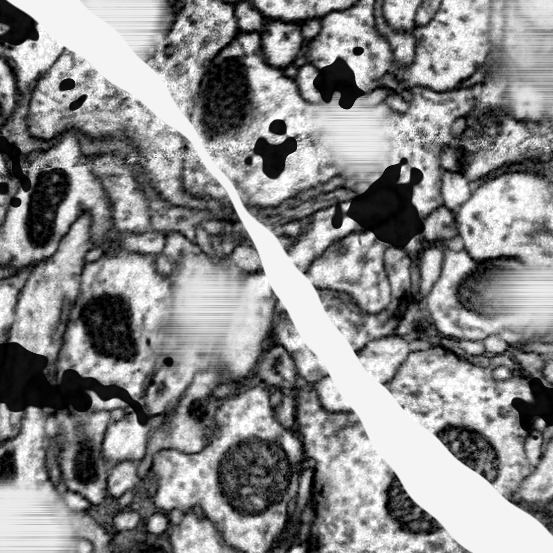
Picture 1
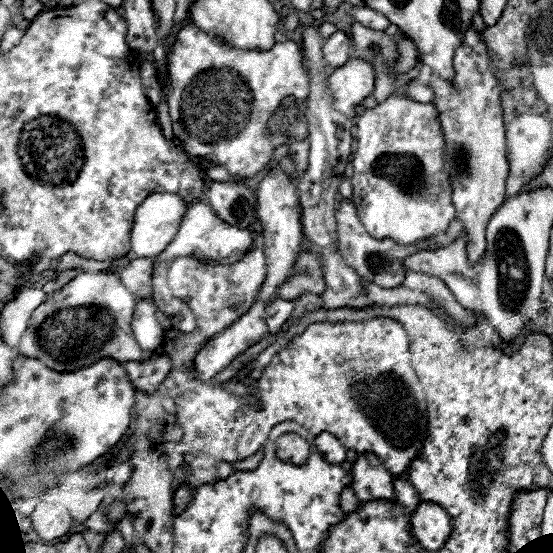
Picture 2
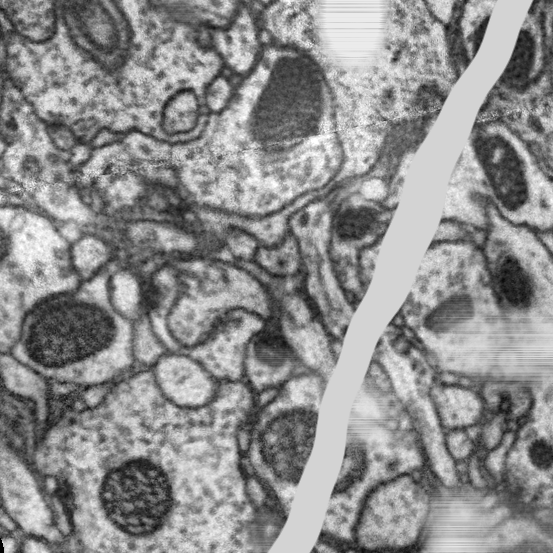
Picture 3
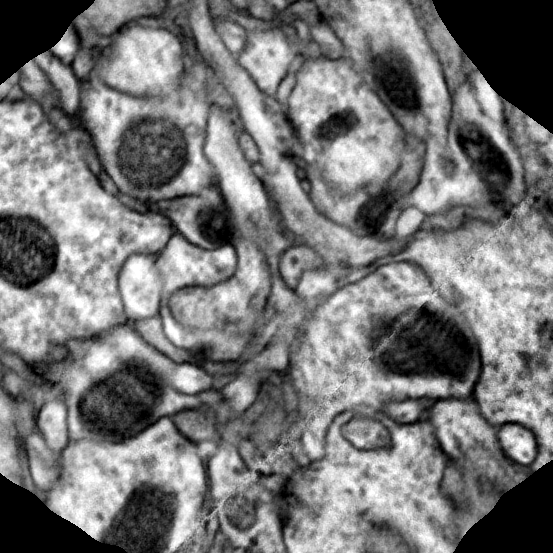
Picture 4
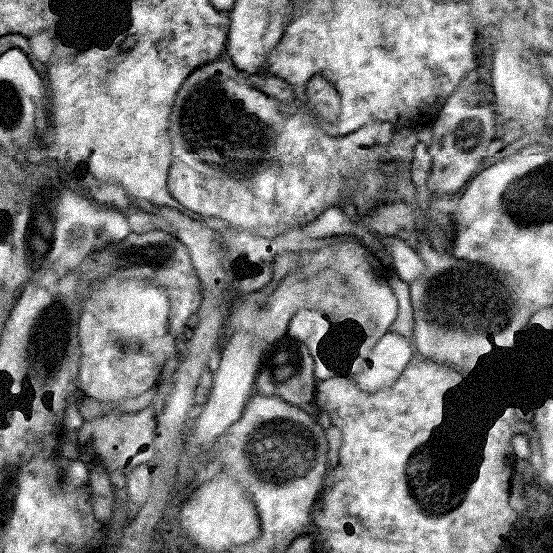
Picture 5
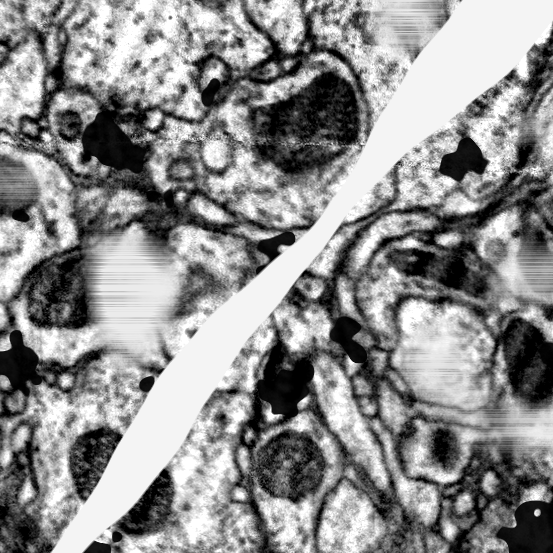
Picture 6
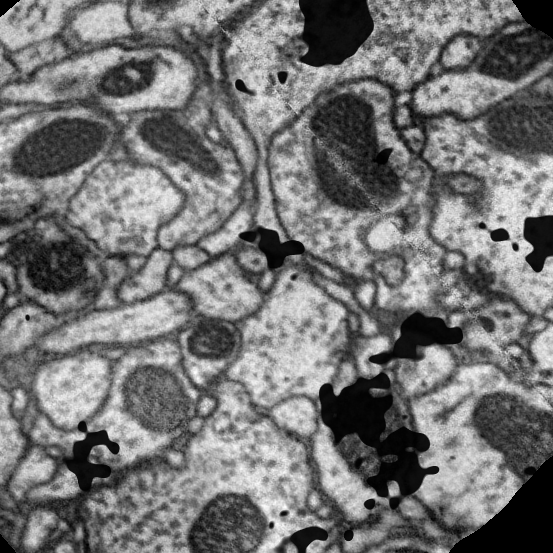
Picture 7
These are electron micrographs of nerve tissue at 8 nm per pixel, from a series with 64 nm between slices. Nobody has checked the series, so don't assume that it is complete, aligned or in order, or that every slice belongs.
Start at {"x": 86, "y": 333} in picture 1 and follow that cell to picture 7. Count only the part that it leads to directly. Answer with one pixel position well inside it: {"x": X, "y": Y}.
{"x": 120, "y": 208}

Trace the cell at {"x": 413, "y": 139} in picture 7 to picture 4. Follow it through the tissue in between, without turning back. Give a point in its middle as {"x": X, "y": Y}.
{"x": 405, "y": 412}

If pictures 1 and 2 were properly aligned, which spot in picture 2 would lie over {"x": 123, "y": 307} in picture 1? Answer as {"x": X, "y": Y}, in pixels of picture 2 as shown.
{"x": 404, "y": 203}

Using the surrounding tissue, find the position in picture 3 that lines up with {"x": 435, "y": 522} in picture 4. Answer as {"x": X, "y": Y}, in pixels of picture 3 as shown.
{"x": 144, "y": 4}

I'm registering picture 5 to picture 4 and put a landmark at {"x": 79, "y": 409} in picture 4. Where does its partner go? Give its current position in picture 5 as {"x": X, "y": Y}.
{"x": 510, "y": 322}

